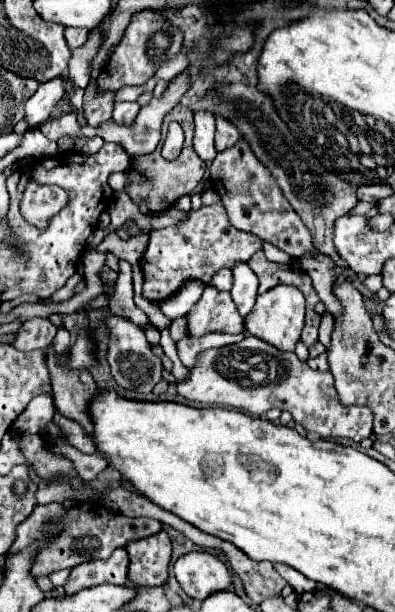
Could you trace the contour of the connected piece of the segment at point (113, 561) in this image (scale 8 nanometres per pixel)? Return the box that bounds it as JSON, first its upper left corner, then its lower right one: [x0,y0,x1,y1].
[63,547,129,595]

